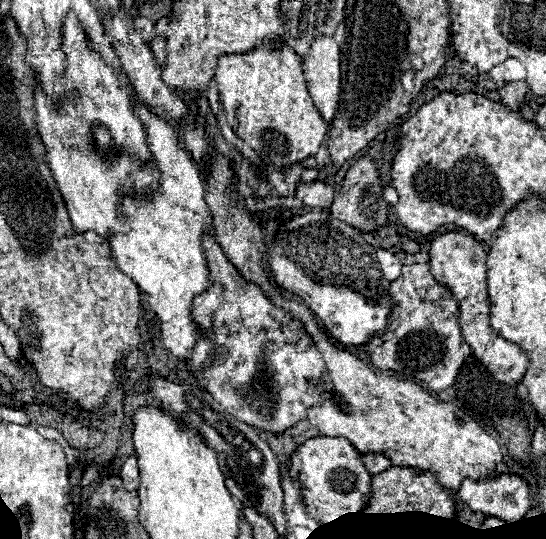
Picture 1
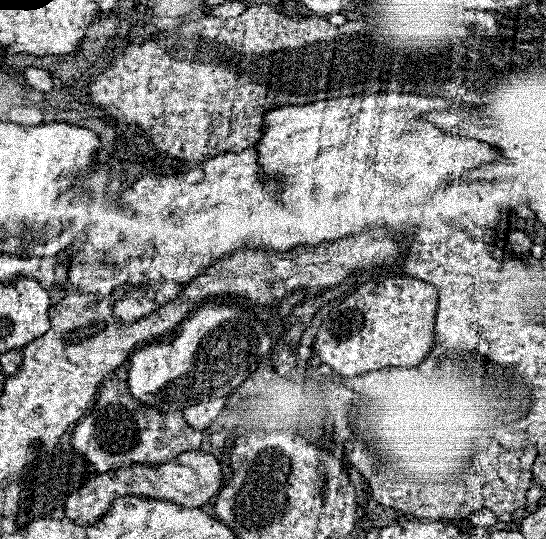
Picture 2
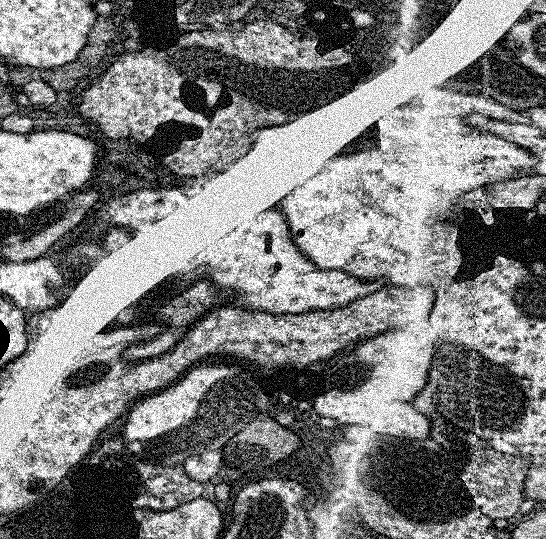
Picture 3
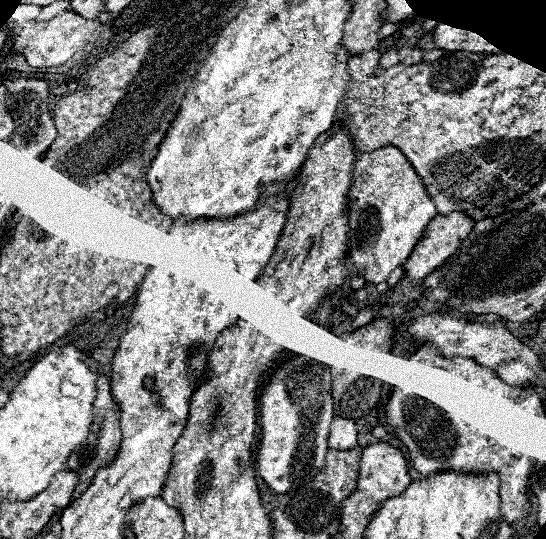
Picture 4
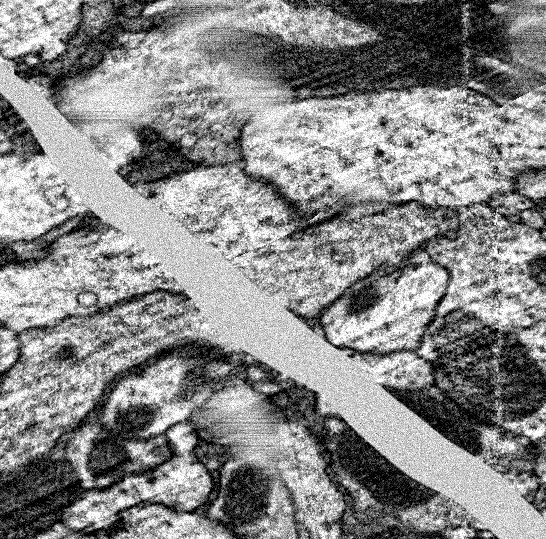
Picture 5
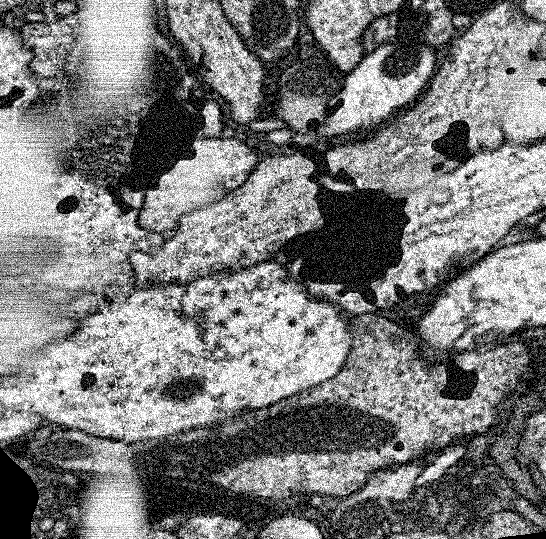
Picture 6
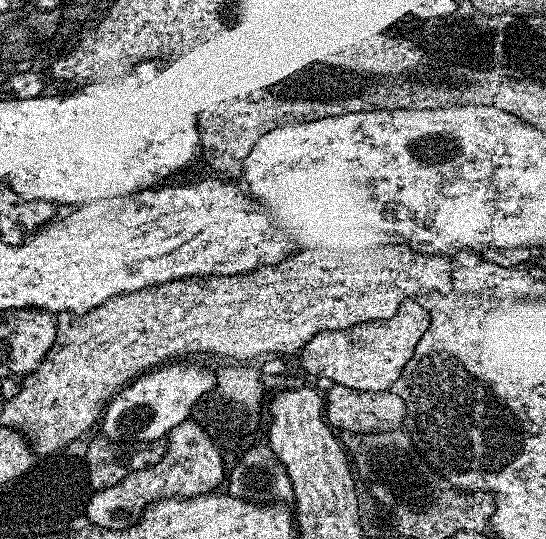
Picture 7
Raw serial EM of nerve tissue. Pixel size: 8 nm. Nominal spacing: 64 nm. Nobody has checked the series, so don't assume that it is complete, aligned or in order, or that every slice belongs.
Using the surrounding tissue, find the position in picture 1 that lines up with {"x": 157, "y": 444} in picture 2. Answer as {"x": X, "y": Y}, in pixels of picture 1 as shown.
{"x": 432, "y": 301}

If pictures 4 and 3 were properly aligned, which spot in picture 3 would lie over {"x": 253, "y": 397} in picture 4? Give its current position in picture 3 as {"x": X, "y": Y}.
{"x": 188, "y": 372}

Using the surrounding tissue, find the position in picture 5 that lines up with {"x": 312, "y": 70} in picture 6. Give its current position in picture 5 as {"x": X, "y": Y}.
{"x": 213, "y": 436}

